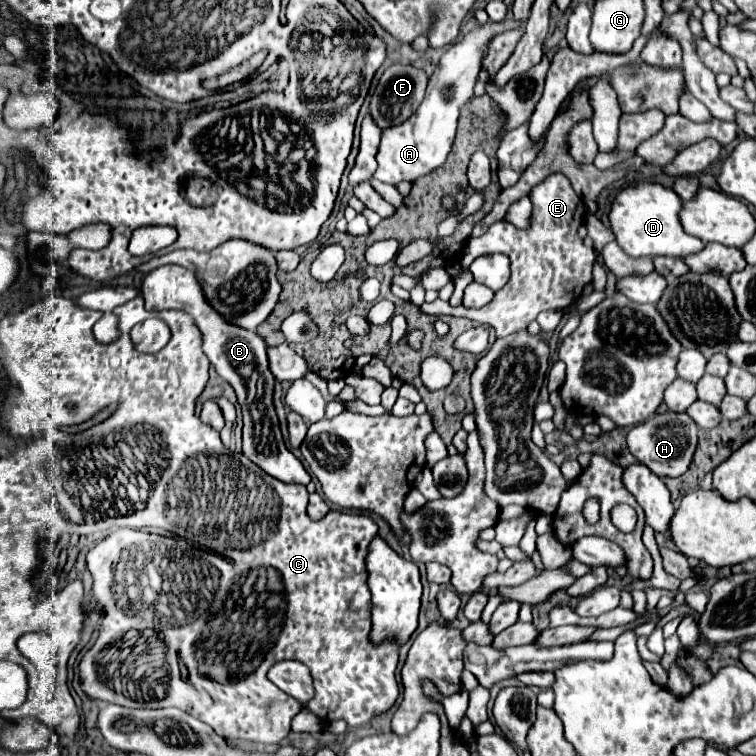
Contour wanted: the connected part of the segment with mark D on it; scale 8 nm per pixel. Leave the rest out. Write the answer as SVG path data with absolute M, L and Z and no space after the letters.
M636 182L632 186L626 186L618 192L616 200L612 202L612 210L610 210L610 226L612 226L612 232L616 236L616 242L624 248L626 254L634 256L634 258L640 258L640 256L650 256L650 258L656 258L656 256L672 256L672 258L686 258L690 254L696 254L698 250L702 250L704 242L686 234L682 224L680 224L680 214L682 210L682 200L678 198L678 194L674 194L672 188L666 188L666 186L660 186L660 184L652 184L652 182Z

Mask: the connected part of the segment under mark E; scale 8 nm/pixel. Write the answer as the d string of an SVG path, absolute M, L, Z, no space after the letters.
M556 172L532 188L532 206L532 226L528 230L518 230L510 222L500 220L494 222L482 236L470 238L462 250L462 266L470 266L472 260L484 252L504 252L512 262L510 282L494 294L494 300L488 306L478 310L463 305L452 307L449 302L437 299L424 302L421 310L434 316L450 315L490 324L496 330L496 336L504 338L512 332L528 328L528 324L544 310L566 310L572 306L580 298L582 288L592 280L592 264L596 256L594 250L584 246L578 236L578 228L584 224L584 202L572 190L570 180Z

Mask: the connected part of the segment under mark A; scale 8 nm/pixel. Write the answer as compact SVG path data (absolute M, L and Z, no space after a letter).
M504 22L504 24L484 24L478 26L474 32L470 32L462 42L454 44L438 62L436 72L430 76L428 90L424 102L418 106L418 110L402 124L382 130L382 140L378 148L378 170L374 174L376 180L386 184L398 184L402 180L414 182L420 176L430 174L438 166L446 162L446 156L452 148L454 136L456 136L456 122L460 116L462 106L474 96L472 88L476 82L476 76L482 66L482 58L486 56L486 44L494 34L520 28L520 22Z

